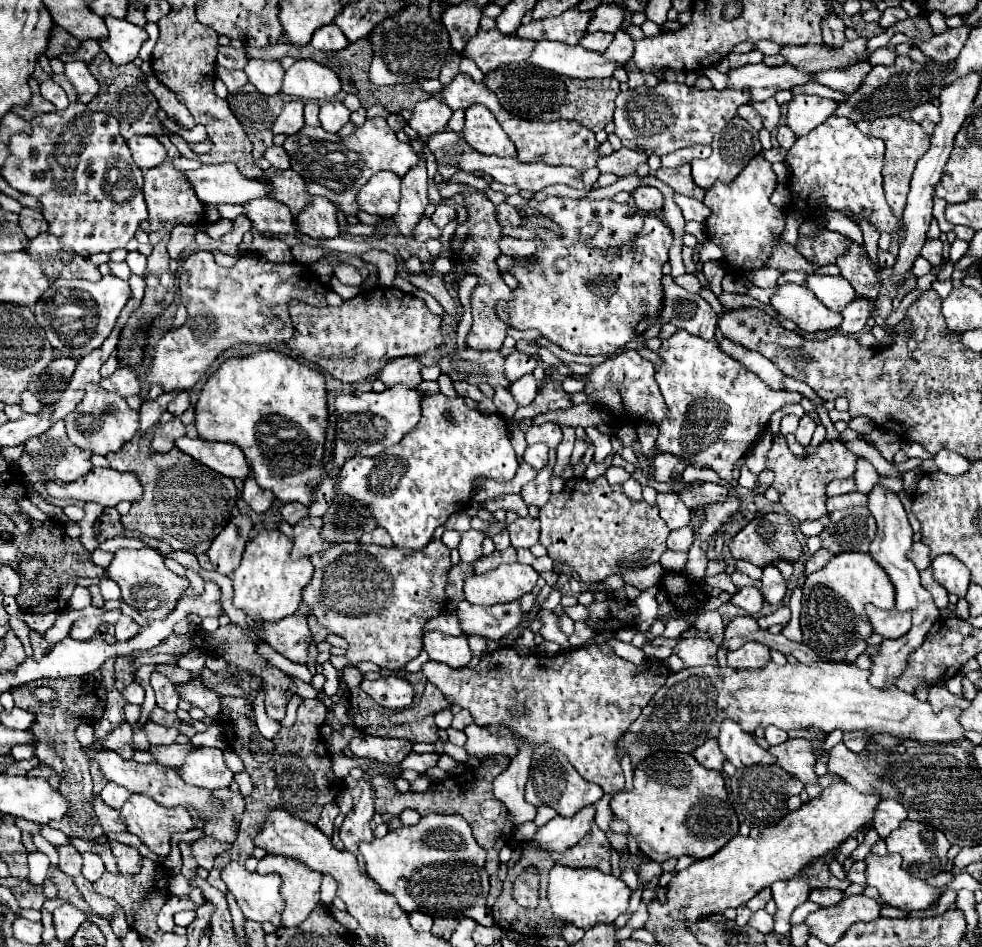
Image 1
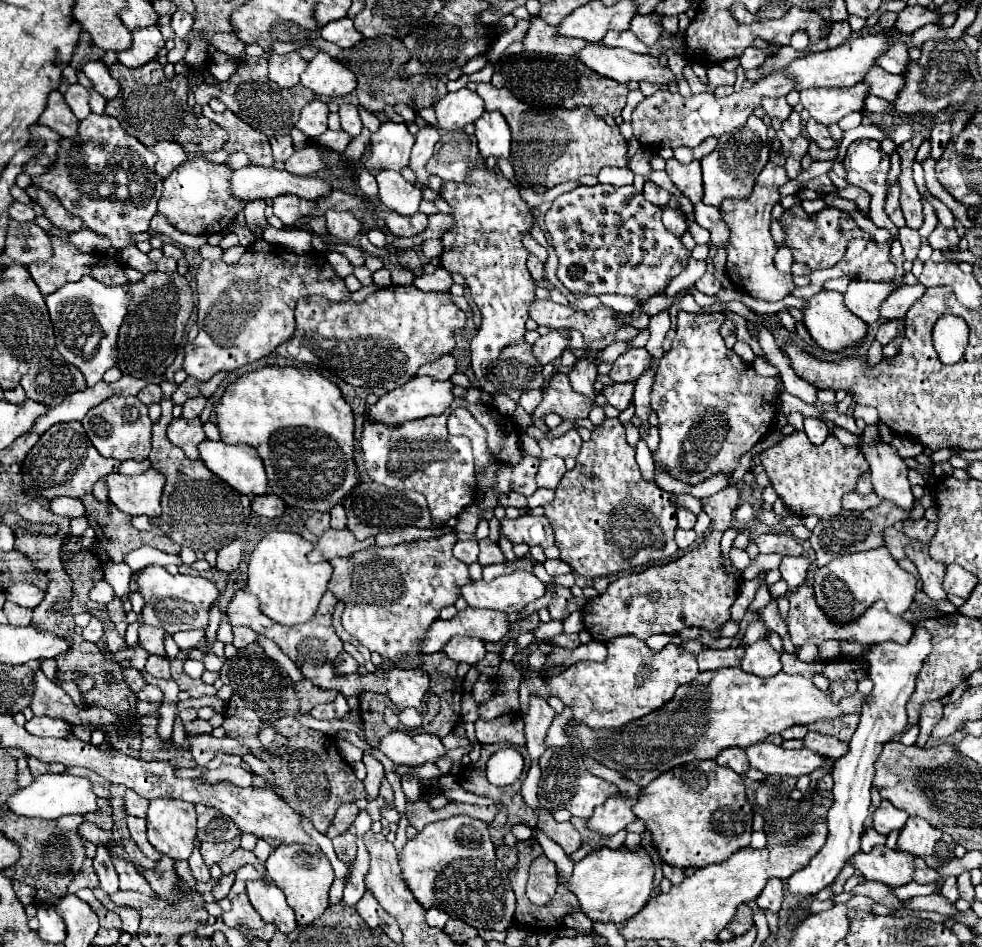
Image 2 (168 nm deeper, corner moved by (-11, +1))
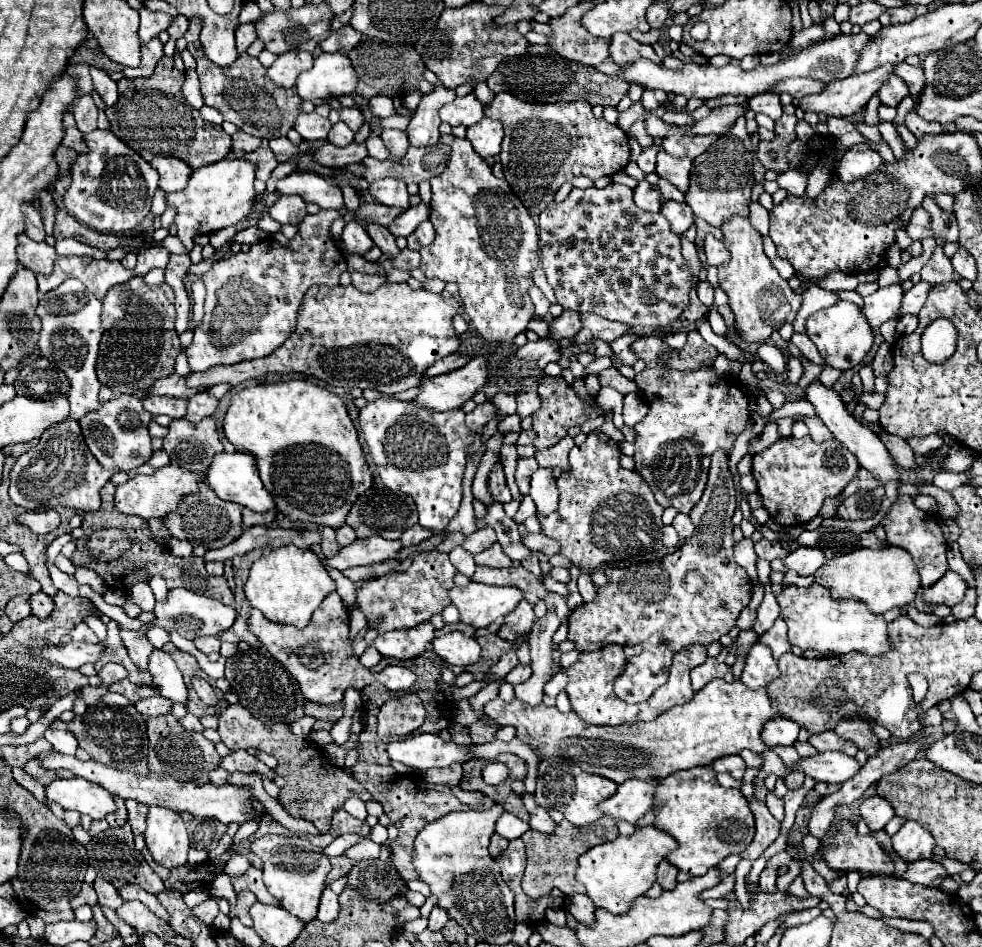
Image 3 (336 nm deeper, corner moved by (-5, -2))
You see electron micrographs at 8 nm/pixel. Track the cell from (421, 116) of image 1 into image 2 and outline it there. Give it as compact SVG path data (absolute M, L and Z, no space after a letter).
M461 88L457 92L449 92L435 104L439 128L443 130L461 130L465 124L475 122L485 112L485 104L477 92L469 88Z

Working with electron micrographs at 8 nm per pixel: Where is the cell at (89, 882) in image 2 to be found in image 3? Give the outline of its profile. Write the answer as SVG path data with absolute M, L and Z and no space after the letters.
M83 883L83 887L81 887L81 891L77 893L77 897L71 901L71 907L75 909L75 907L81 907L81 905L95 905L95 903L97 903L97 893L95 893L95 889L93 889L91 885Z

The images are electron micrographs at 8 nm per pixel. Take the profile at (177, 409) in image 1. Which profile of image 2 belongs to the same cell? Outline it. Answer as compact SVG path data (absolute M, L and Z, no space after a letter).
M197 396L197 398L187 400L183 404L183 418L197 418L203 412L205 404L207 404L207 400L203 396Z

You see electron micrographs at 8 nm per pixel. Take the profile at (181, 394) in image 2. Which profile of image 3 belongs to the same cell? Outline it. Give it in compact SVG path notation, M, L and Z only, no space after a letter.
M383 283L377 291L373 293L363 293L355 289L353 285L349 287L311 287L301 303L299 317L297 317L297 327L291 333L291 337L275 349L269 357L263 359L251 359L243 361L231 367L211 367L211 371L205 371L203 375L191 373L185 377L187 387L195 389L209 389L217 383L229 383L229 385L239 385L247 379L253 377L265 377L267 373L305 373L317 377L329 385L343 387L343 389L377 389L387 395L405 391L415 387L423 373L439 359L445 355L451 355L459 347L459 337L453 329L453 315L459 311L459 301L455 297L445 299L441 293L425 291L425 289L411 289L407 283Z

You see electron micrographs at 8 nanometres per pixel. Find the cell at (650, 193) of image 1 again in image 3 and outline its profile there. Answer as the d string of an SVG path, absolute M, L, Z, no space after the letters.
M639 181L639 185L635 187L635 205L643 211L659 211L663 205L661 191L653 187L649 181Z

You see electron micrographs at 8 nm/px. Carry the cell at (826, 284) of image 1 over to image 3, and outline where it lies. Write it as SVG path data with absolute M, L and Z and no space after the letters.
M901 285L879 287L875 293L871 293L863 299L863 307L859 307L859 309L871 327L879 327L887 319L891 319L891 315L895 315L901 299L903 299Z

